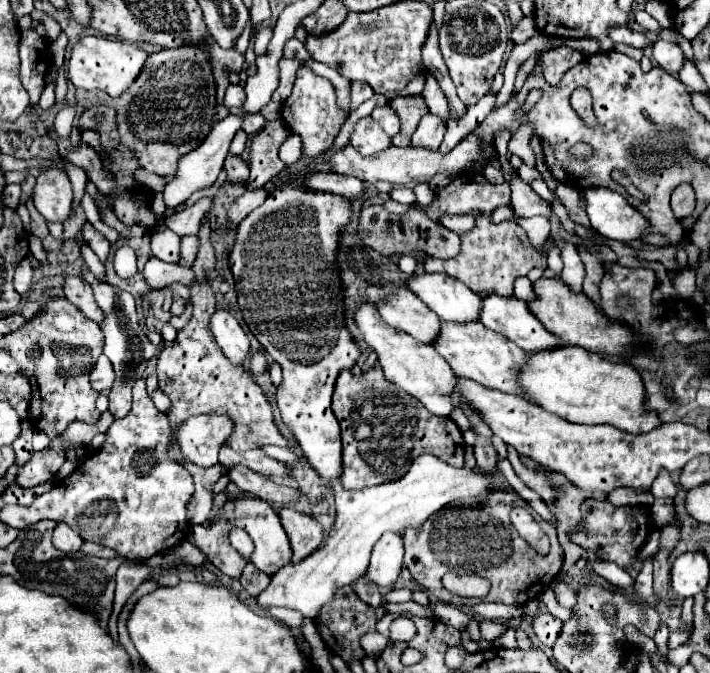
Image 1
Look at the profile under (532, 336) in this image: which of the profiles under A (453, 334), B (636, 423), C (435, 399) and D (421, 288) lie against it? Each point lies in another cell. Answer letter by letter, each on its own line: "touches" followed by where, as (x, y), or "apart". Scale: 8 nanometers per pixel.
A: touches (503, 335)
B: touches (544, 349)
C: apart
D: touches (479, 309)

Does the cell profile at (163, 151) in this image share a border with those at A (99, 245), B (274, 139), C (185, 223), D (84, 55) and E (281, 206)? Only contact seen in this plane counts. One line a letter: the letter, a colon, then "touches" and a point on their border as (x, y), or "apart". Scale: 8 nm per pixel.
A: apart
B: apart
C: apart
D: touches (124, 91)
E: apart

